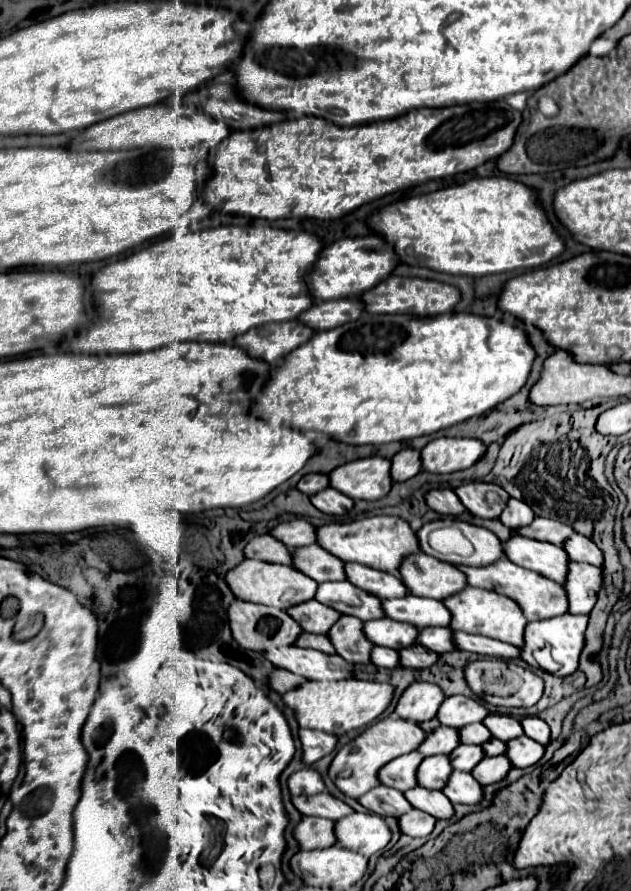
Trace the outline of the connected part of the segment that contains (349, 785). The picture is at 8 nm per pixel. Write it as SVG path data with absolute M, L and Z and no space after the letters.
M390 715L378 723L372 723L366 727L366 731L362 731L356 739L348 741L336 755L334 761L328 767L328 777L334 779L334 785L346 795L346 797L354 797L358 799L360 795L364 795L366 791L378 787L378 767L386 765L388 761L410 753L418 747L418 743L424 739L424 731L406 719L398 719L396 715Z

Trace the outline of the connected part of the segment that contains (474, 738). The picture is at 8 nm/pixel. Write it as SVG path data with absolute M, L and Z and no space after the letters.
M470 723L462 729L458 729L458 739L460 743L474 743L474 745L482 745L490 739L490 731L482 725L482 723Z

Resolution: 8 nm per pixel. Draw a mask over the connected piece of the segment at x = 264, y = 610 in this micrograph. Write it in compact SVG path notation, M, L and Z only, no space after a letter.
M234 601L228 609L228 619L230 619L230 631L234 641L250 651L266 651L270 647L292 645L296 637L302 633L300 625L286 611L266 605L254 605L246 601Z

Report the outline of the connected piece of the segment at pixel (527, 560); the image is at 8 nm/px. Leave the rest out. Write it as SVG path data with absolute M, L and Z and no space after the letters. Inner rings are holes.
M510 535L510 539L502 543L502 549L512 563L524 569L544 575L546 579L554 579L556 583L562 583L562 579L566 579L568 555L562 551L562 547L520 535Z

